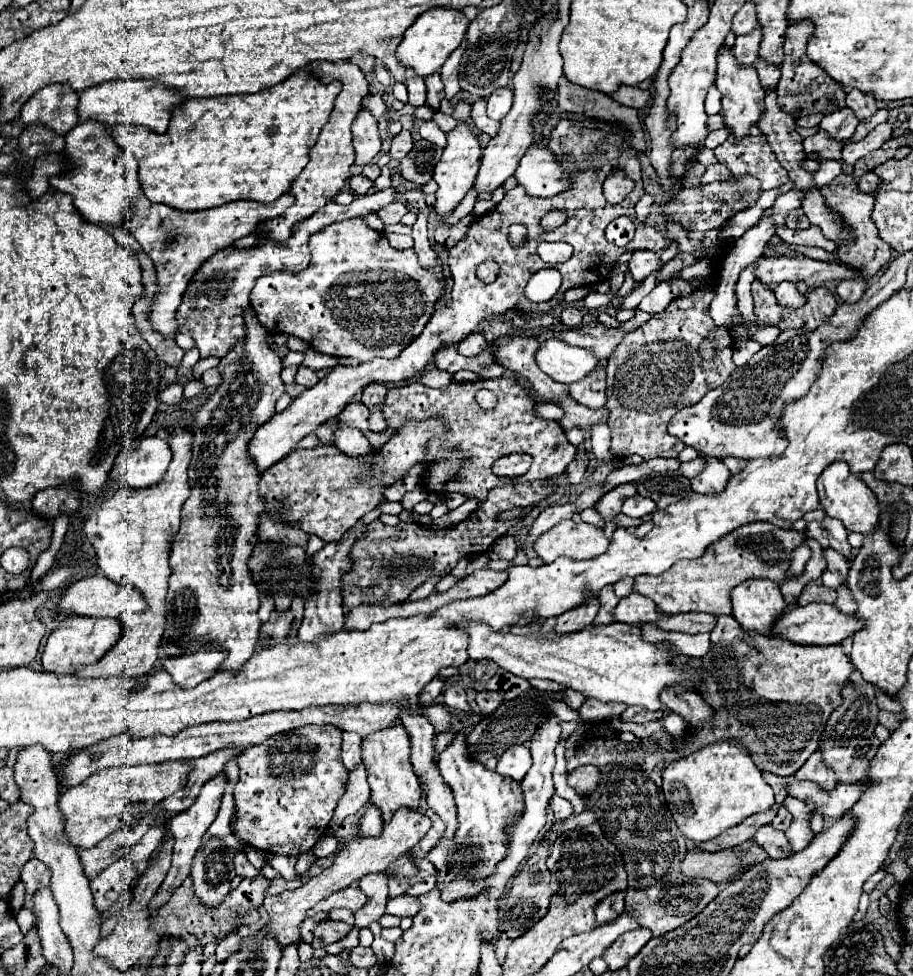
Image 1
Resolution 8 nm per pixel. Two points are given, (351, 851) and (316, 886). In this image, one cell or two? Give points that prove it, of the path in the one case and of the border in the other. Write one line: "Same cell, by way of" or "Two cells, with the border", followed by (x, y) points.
Same cell, by way of (340, 872)

